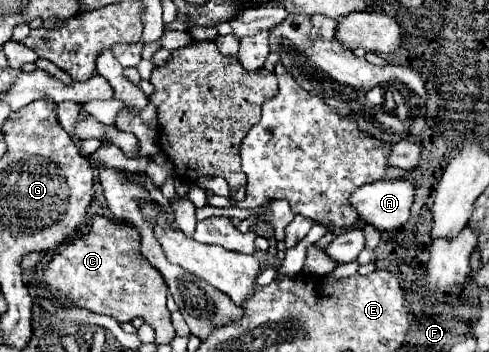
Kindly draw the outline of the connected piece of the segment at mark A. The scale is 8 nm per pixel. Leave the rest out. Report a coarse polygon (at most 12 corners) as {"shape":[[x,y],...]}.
{"shape":[[376,180],[350,202],[360,220],[396,230],[410,218],[416,184]]}

